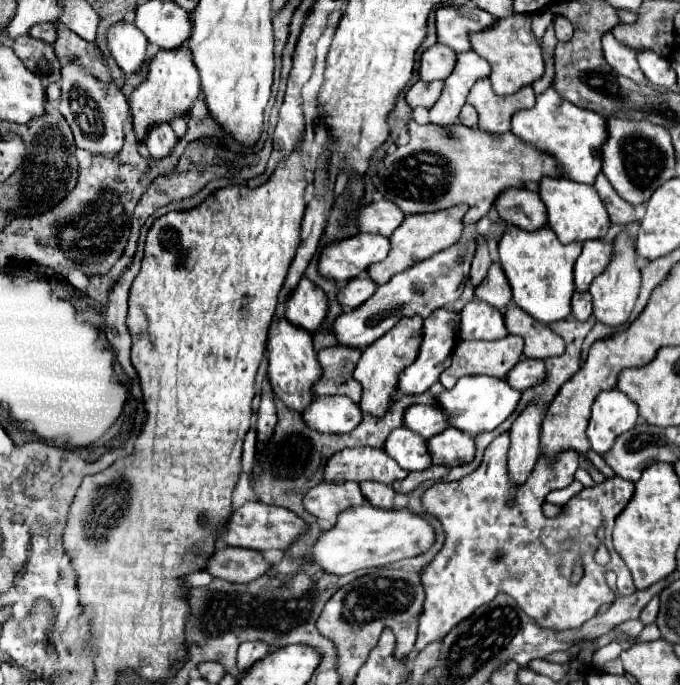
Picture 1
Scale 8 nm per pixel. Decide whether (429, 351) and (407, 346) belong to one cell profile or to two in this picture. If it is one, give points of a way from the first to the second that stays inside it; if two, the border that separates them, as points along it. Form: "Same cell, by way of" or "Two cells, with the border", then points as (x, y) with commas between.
Two cells, with the border (397, 394), (396, 388), (400, 372), (416, 359), (423, 336), (423, 319)

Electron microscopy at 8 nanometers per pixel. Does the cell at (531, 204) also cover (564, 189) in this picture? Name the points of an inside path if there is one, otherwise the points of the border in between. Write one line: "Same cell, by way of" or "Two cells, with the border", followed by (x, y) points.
Two cells, with the border (536, 188), (537, 193), (540, 195), (540, 198), (542, 199), (542, 202), (544, 202), (544, 204), (546, 205), (547, 225)

